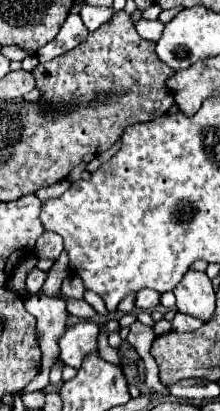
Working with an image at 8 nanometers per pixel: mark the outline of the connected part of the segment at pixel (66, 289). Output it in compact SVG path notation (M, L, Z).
M69 275L65 281L63 281L63 297L71 297L71 299L81 299L83 297L83 281L81 277L77 275Z

